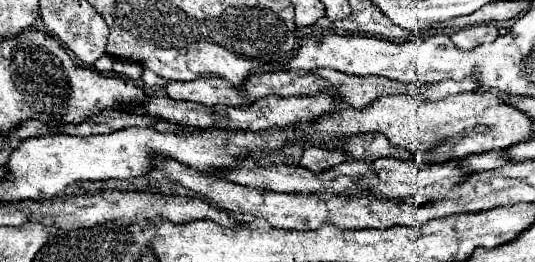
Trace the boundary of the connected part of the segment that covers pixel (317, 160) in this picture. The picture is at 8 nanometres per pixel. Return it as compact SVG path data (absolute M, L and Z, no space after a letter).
M310 146L308 150L304 150L300 164L312 172L322 172L322 170L330 170L330 168L334 168L346 160L348 160L348 156L344 152L338 152L332 148Z

